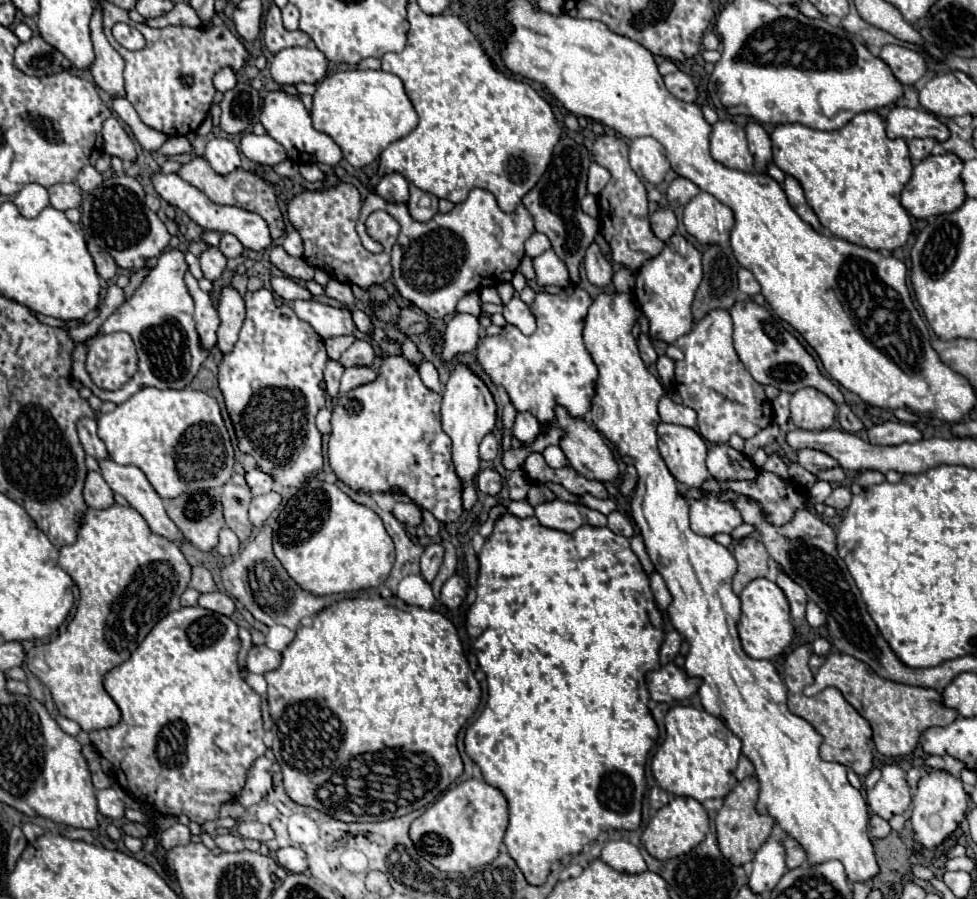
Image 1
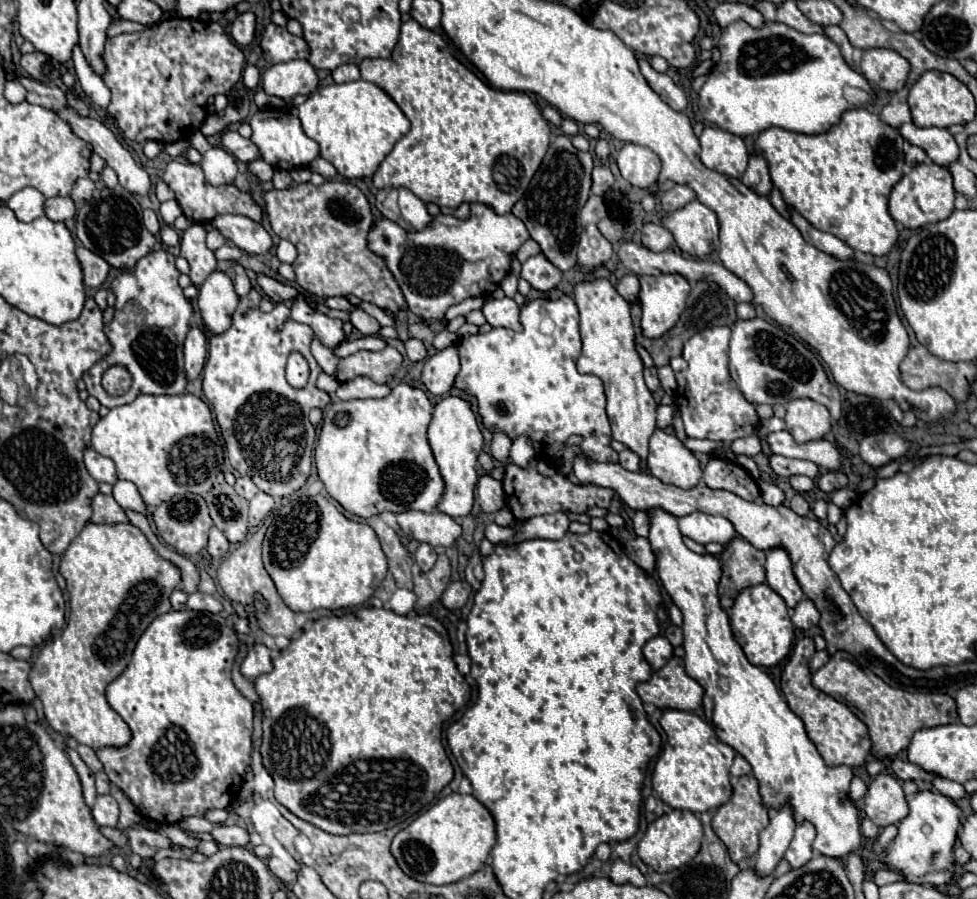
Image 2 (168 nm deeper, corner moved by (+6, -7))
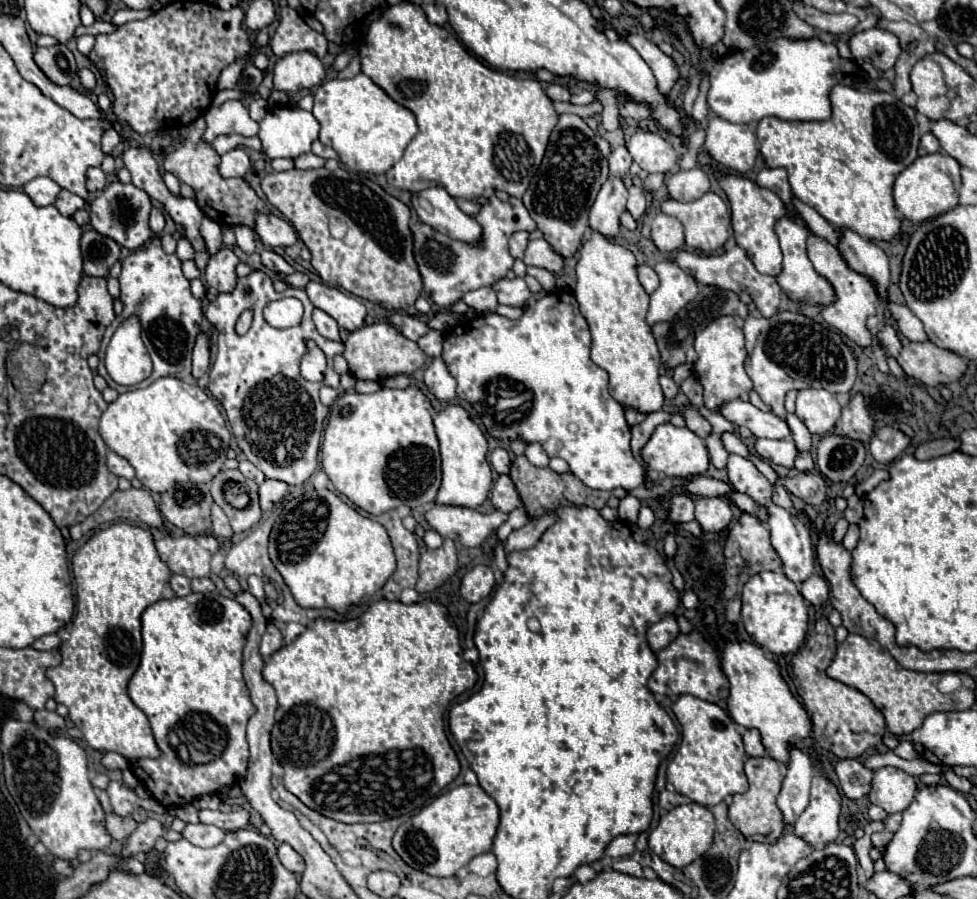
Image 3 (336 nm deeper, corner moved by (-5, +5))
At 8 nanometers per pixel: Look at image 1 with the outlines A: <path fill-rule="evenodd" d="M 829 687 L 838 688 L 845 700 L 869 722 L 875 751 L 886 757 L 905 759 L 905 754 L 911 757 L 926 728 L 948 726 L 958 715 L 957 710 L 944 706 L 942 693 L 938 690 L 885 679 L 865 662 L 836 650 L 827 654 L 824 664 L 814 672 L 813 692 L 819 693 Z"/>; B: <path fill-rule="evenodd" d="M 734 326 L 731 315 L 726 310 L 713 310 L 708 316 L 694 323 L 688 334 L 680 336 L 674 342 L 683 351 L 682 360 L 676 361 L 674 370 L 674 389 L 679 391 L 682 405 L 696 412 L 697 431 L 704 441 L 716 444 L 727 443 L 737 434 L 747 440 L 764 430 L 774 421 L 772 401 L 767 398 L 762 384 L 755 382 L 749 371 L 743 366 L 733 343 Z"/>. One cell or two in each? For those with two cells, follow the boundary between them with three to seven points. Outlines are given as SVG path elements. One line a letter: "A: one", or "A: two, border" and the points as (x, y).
A: one
B: one

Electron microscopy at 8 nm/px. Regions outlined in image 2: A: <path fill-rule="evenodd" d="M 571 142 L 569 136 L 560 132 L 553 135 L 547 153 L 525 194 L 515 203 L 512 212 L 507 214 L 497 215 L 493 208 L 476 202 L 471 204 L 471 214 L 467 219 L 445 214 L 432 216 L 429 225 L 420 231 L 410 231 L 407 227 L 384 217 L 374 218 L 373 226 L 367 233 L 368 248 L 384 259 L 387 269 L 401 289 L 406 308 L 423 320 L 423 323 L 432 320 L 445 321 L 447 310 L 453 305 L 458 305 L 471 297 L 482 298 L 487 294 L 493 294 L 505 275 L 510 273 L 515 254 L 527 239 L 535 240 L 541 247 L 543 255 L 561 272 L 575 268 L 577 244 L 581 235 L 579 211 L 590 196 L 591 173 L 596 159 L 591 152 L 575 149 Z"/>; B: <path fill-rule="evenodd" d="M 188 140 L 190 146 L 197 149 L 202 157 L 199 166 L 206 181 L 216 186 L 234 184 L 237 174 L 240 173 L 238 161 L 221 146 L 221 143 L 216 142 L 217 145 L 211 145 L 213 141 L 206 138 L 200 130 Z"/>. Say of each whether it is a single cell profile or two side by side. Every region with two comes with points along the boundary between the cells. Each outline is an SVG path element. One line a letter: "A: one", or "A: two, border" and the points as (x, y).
A: two, border (512, 211), (522, 222), (530, 238)
B: one

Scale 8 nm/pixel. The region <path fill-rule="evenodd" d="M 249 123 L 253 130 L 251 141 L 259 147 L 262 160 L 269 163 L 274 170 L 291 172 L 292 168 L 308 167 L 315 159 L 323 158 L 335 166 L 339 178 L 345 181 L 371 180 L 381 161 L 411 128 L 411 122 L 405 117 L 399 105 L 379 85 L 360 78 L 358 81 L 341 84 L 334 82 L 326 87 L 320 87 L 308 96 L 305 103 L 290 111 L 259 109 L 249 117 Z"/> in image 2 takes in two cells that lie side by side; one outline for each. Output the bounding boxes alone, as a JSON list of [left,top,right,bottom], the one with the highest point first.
[[295,78,411,181],[249,109,320,172]]

